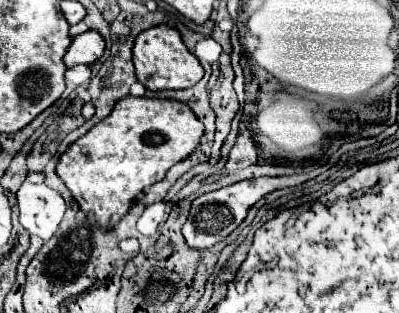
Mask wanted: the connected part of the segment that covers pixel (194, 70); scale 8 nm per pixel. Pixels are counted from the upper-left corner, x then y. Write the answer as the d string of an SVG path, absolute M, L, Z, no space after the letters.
M160 24L156 28L144 30L136 42L134 42L134 66L138 82L142 82L148 90L182 90L194 86L202 76L204 68L198 62L198 58L186 48L182 42L182 36L176 28L170 28L166 24Z

